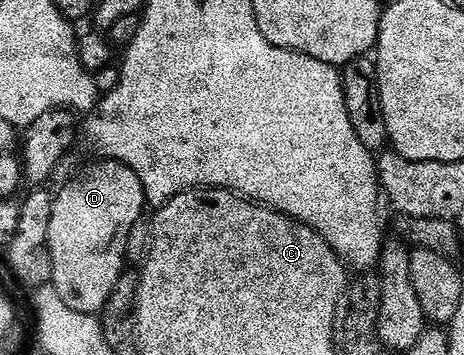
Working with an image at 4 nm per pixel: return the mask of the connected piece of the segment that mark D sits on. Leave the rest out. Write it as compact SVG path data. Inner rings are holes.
M103 158L100 161L100 164L93 165L88 172L80 171L69 183L58 189L53 218L49 222L49 250L53 262L51 284L70 308L92 314L102 313L106 309L119 277L125 271L129 234L144 219L143 208L148 207L141 178L137 178L137 174L129 170L129 166L125 166L120 160Z

